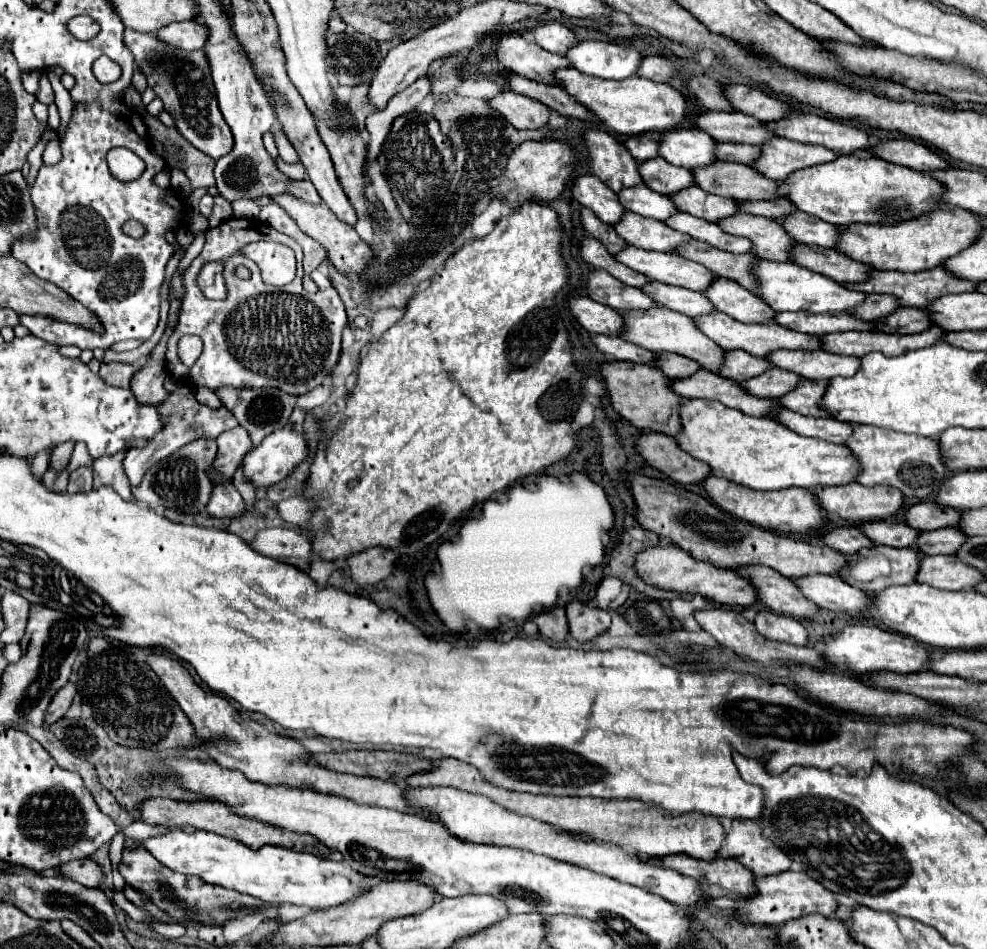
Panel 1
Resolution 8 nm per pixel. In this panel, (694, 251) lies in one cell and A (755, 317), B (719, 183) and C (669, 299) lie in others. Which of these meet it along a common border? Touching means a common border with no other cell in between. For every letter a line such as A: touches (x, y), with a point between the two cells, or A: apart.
A: touches (732, 281)
B: apart
C: apart

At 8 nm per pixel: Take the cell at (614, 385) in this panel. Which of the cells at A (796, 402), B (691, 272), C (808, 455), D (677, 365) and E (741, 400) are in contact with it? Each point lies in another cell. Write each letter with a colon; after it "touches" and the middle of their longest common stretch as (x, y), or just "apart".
A: apart
B: apart
C: touches (679, 418)
D: touches (661, 371)
E: touches (673, 391)

